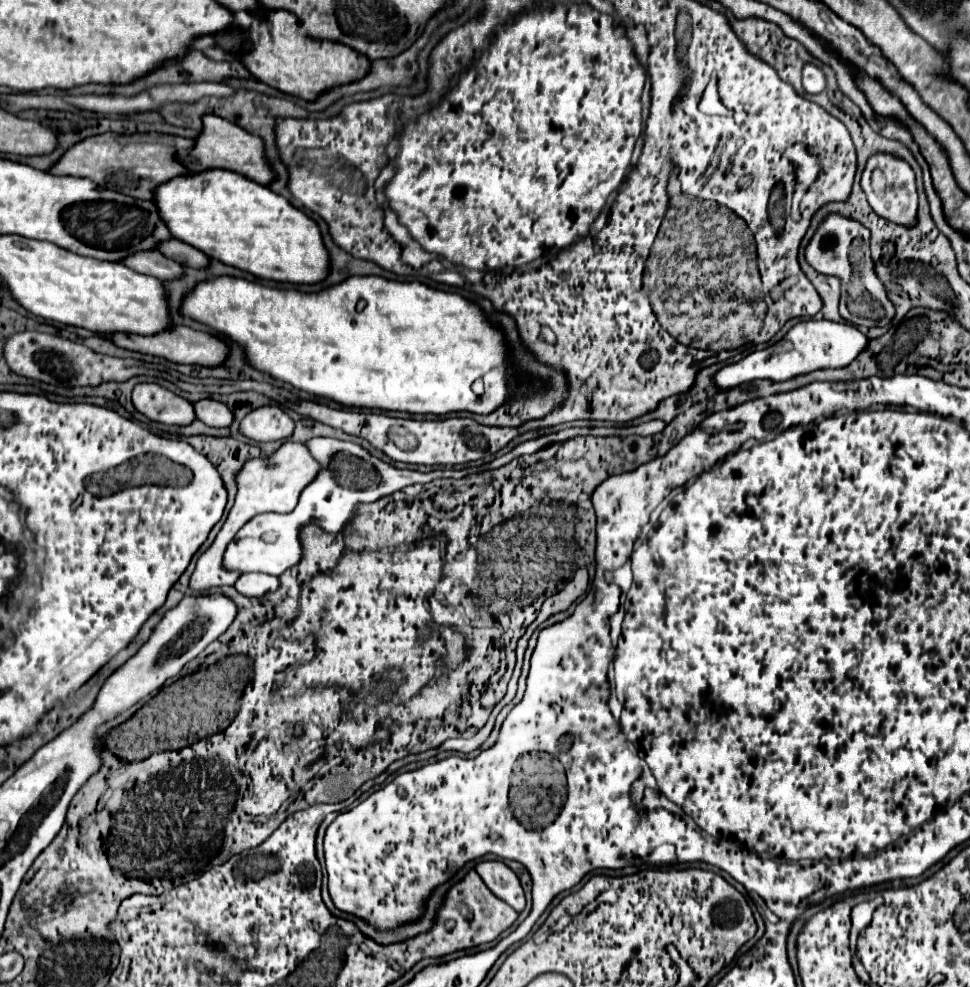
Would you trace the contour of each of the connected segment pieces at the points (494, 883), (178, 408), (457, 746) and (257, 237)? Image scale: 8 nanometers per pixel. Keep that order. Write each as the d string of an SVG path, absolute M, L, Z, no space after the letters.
M498 860L480 862L476 866L476 872L480 874L480 878L494 896L510 904L516 912L524 910L524 890L520 886L518 876L506 864Z
M138 384L132 392L132 402L140 414L154 422L170 426L188 426L196 420L194 406L174 392L158 384Z
M498 708L490 714L486 726L474 736L474 738L454 738L454 740L446 740L436 752L446 752L446 750L454 750L454 752L464 752L464 754L470 754L474 752L476 748L482 746L482 742L486 740L486 736L492 732L492 726L494 726L494 720L496 720L496 714L498 714Z
M210 170L202 174L178 176L156 188L156 206L174 238L202 250L212 260L250 272L256 278L288 284L318 284L330 272L330 256L322 242L318 224L302 210L294 208L284 196L236 172Z

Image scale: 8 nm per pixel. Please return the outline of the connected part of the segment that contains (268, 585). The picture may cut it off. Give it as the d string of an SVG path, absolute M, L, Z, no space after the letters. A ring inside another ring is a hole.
M250 572L242 574L236 582L236 590L244 596L264 596L266 592L274 592L280 586L280 580L276 576Z

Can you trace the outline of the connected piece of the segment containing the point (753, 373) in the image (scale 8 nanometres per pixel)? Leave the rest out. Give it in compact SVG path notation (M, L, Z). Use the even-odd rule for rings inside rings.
M804 320L804 322L798 322L794 328L790 328L790 332L774 346L764 348L760 352L752 352L738 364L722 368L714 376L714 382L720 388L734 388L734 386L748 384L754 380L784 382L794 376L808 374L808 372L814 372L820 368L844 368L844 366L852 364L852 360L856 360L856 356L860 356L860 352L866 350L868 342L870 340L856 326L838 324L838 322L830 322L830 320Z

